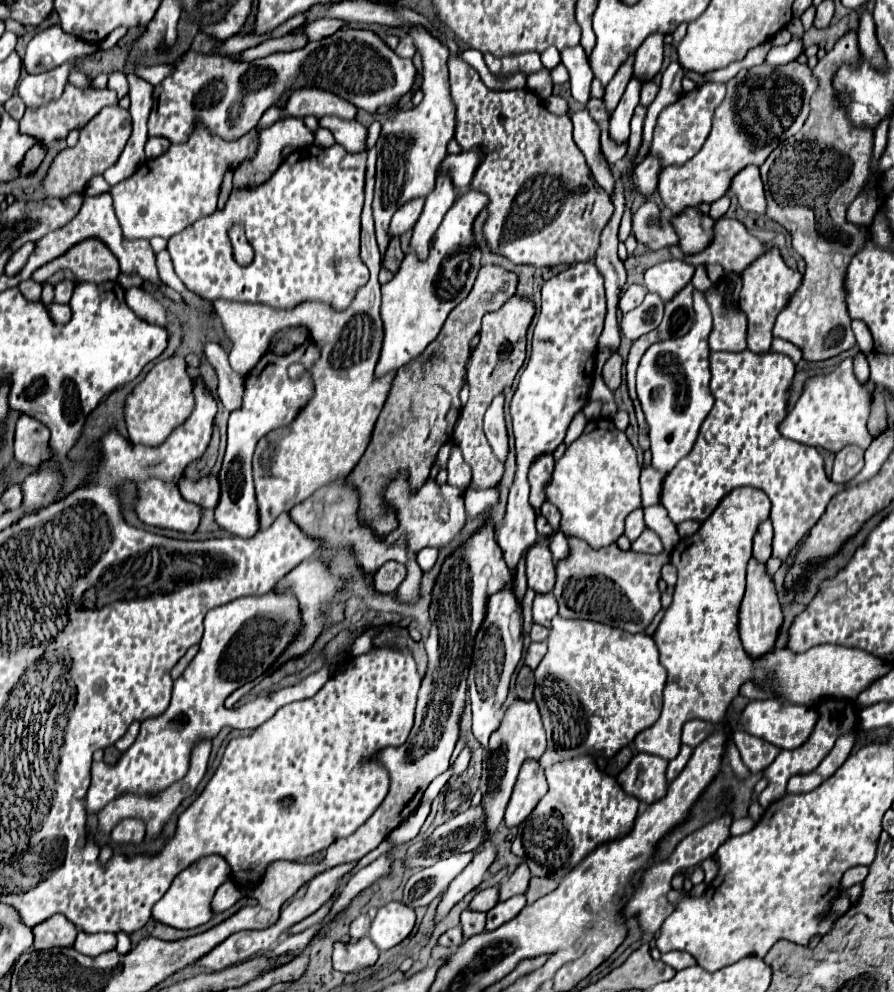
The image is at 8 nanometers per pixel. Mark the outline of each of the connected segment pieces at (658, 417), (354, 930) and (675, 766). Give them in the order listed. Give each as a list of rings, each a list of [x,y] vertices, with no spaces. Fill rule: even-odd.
[[[694,292],[696,304],[696,324],[692,330],[676,340],[660,340],[652,344],[638,368],[636,376],[636,392],[642,404],[648,428],[650,428],[650,450],[652,450],[652,468],[662,474],[668,474],[680,458],[684,458],[696,438],[698,430],[714,406],[714,396],[708,388],[710,384],[710,366],[708,366],[708,334],[712,330],[712,314],[702,296],[702,292]]]
[[[360,914],[356,920],[352,920],[350,924],[350,936],[352,940],[360,940],[368,934],[368,928],[370,928],[370,916],[368,914]]]
[[[682,744],[678,756],[668,764],[668,772],[666,772],[666,780],[668,780],[668,784],[670,784],[670,782],[684,770],[686,762],[688,762],[688,746]]]

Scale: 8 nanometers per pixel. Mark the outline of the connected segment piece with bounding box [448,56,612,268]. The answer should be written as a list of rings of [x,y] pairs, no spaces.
[[[456,56],[448,60],[448,68],[452,102],[456,104],[456,140],[462,152],[472,148],[484,150],[484,160],[476,168],[468,188],[488,196],[488,220],[482,230],[490,252],[508,258],[512,264],[536,268],[594,260],[600,248],[600,234],[612,216],[612,200],[596,184],[582,150],[574,144],[570,116],[552,114],[544,100],[526,88],[506,92],[488,90],[478,72]]]

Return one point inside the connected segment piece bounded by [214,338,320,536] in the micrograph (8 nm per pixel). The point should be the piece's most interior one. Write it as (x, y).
(271, 399)

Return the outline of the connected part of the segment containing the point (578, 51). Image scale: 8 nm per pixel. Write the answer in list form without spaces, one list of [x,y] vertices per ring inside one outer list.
[[[582,46],[564,50],[562,52],[562,62],[564,62],[564,66],[569,72],[570,89],[573,98],[581,104],[586,104],[591,98],[591,82],[594,75]]]

